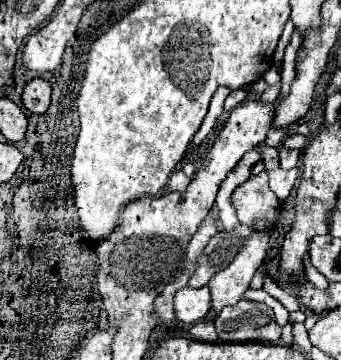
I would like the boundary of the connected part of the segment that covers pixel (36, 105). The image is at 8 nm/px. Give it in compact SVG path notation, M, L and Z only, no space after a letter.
M36 77L24 87L22 103L30 113L44 113L48 109L48 105L50 105L50 95L52 95L50 83Z

